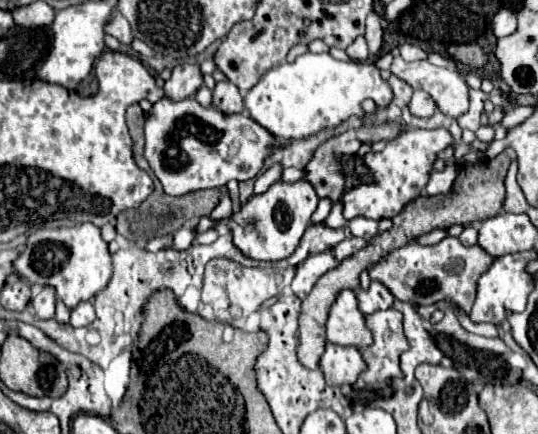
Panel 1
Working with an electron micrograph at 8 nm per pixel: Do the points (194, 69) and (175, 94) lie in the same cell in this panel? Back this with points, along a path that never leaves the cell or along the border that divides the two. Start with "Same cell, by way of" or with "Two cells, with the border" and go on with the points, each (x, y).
Same cell, by way of (177, 84)

